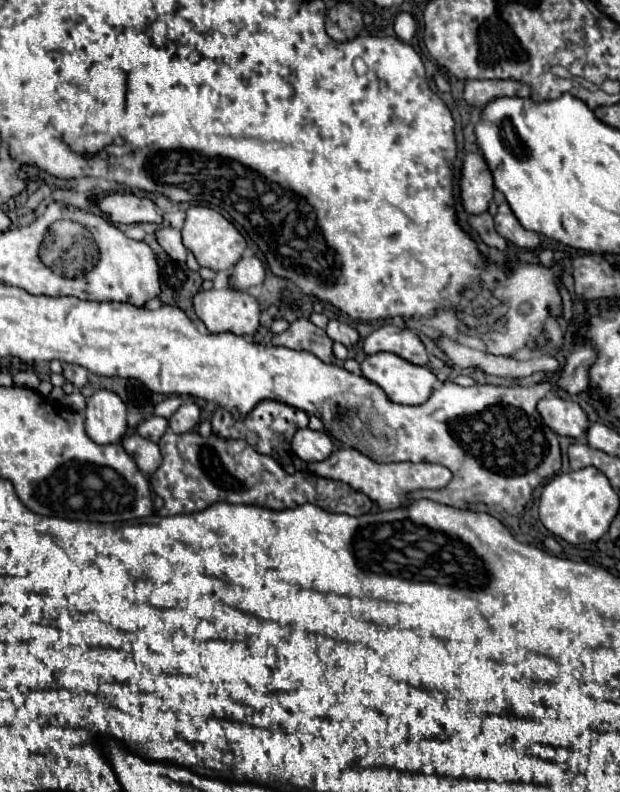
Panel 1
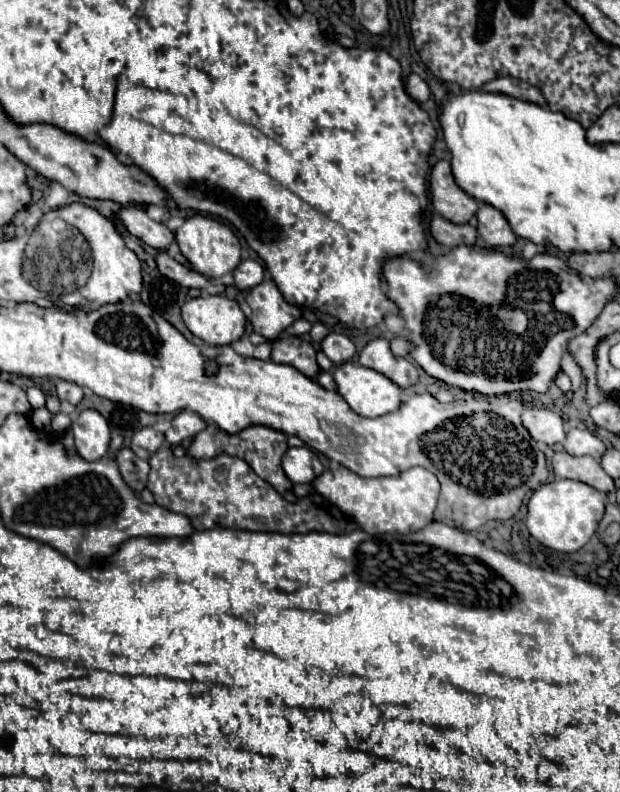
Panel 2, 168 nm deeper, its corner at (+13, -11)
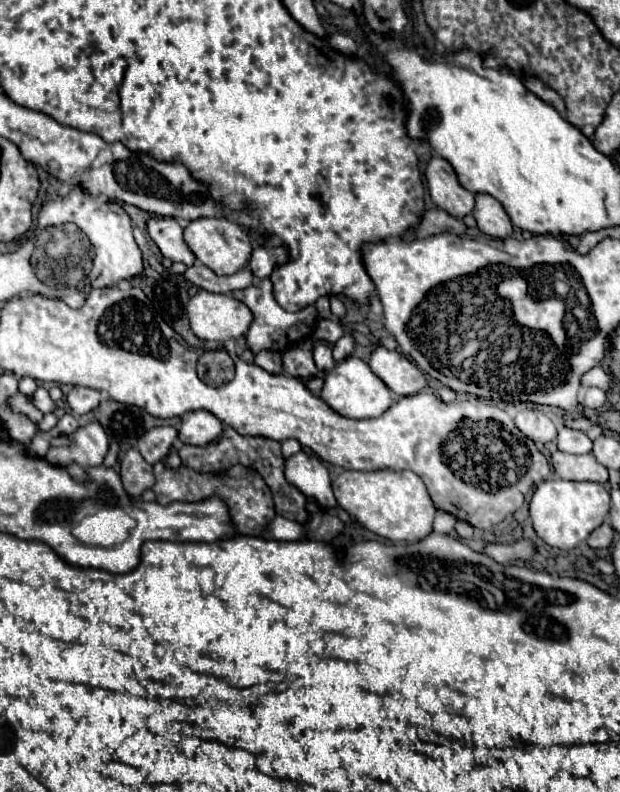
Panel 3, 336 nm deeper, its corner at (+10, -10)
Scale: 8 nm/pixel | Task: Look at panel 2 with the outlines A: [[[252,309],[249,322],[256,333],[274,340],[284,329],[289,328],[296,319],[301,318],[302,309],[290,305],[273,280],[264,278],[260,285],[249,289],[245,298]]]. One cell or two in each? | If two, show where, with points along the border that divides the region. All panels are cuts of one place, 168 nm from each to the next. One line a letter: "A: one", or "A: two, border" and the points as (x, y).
A: one

